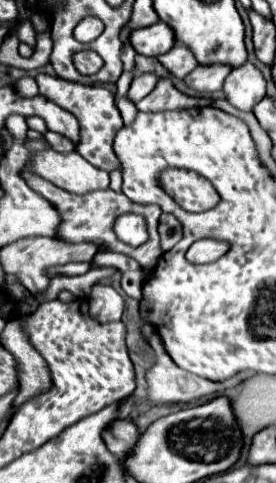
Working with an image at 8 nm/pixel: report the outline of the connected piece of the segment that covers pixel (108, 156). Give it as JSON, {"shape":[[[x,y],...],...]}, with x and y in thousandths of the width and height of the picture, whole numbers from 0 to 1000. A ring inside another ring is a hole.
{"shape":[[[138,153],[130,170],[145,182],[145,199],[159,199],[167,207],[246,228],[290,253],[290,286],[297,290],[290,290],[290,302],[275,306],[283,319],[304,323],[326,340],[341,340],[362,352],[384,352],[384,356],[442,352],[435,331],[420,327],[413,306],[406,306],[420,273],[449,261],[449,253],[435,244],[435,228],[420,224],[420,211],[413,211],[413,195],[370,178],[290,178],[290,174],[232,170],[225,161],[167,157],[167,153]]]}

